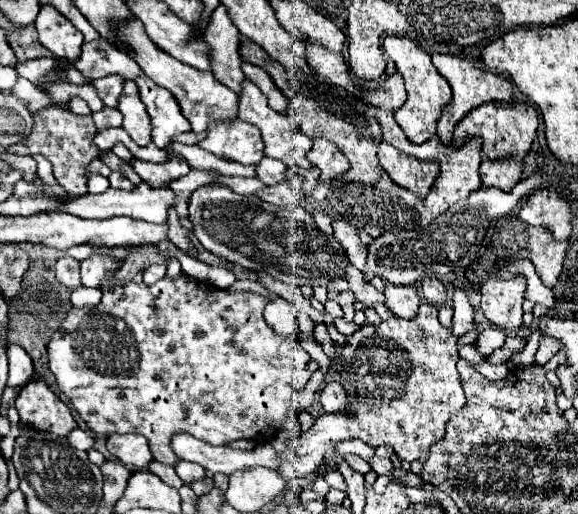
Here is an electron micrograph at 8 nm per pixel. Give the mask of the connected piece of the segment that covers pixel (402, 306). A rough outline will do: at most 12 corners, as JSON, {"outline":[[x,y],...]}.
{"outline":[[385,285],[385,307],[411,319],[421,305],[413,287]]}

